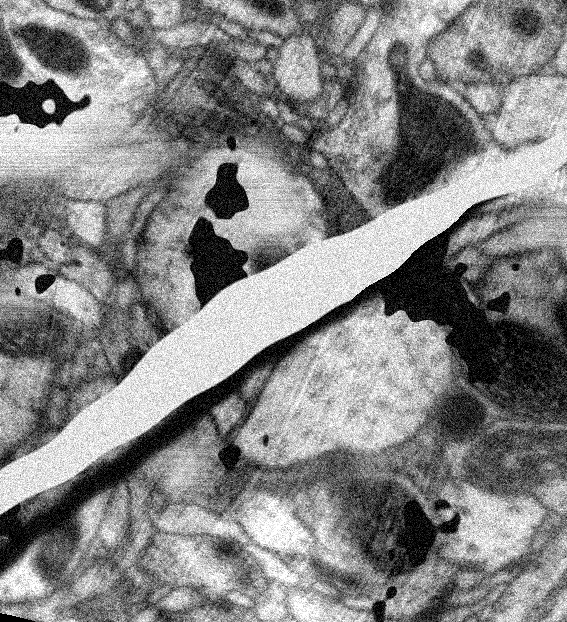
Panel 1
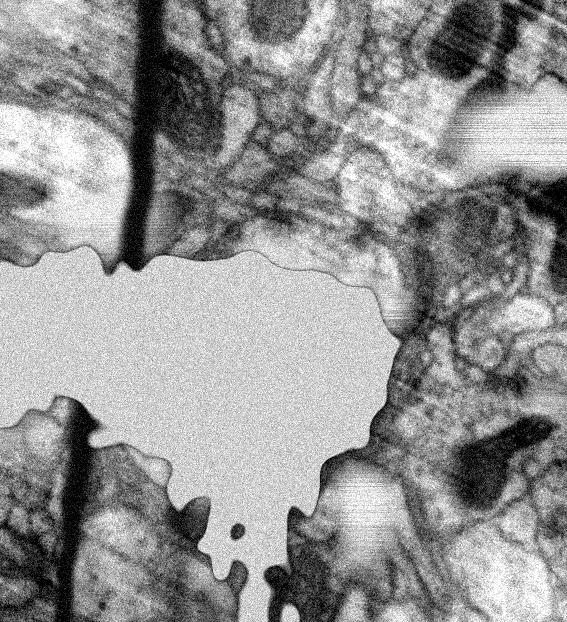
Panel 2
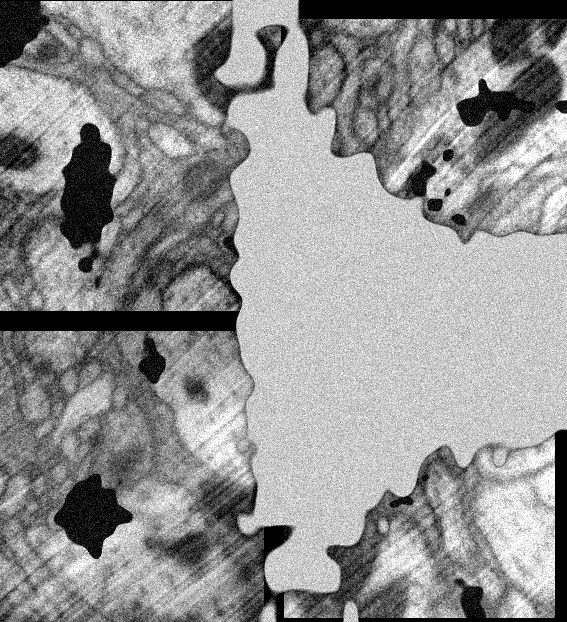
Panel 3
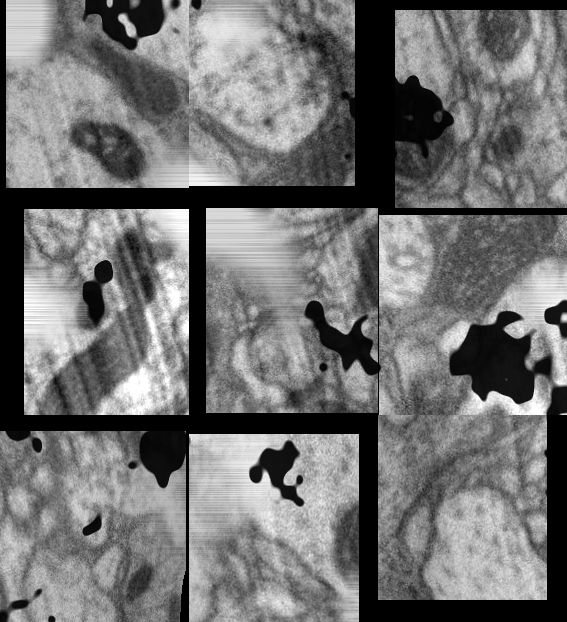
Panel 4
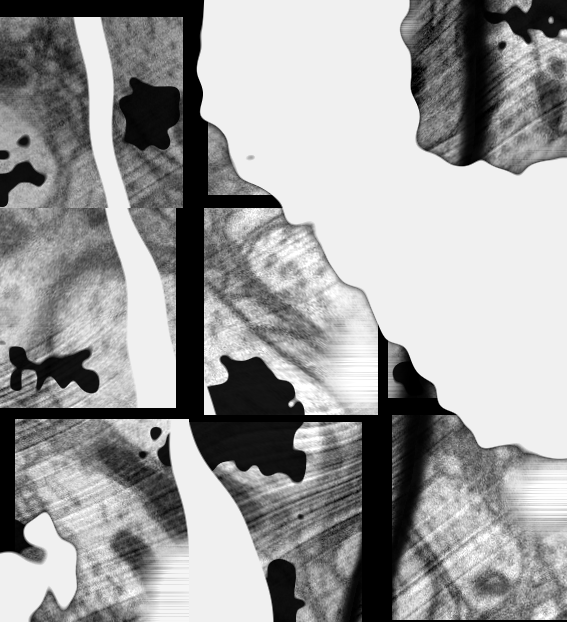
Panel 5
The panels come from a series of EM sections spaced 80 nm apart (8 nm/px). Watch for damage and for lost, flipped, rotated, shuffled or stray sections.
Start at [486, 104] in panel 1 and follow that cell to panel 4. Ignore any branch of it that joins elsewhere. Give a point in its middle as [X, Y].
[105, 571]

